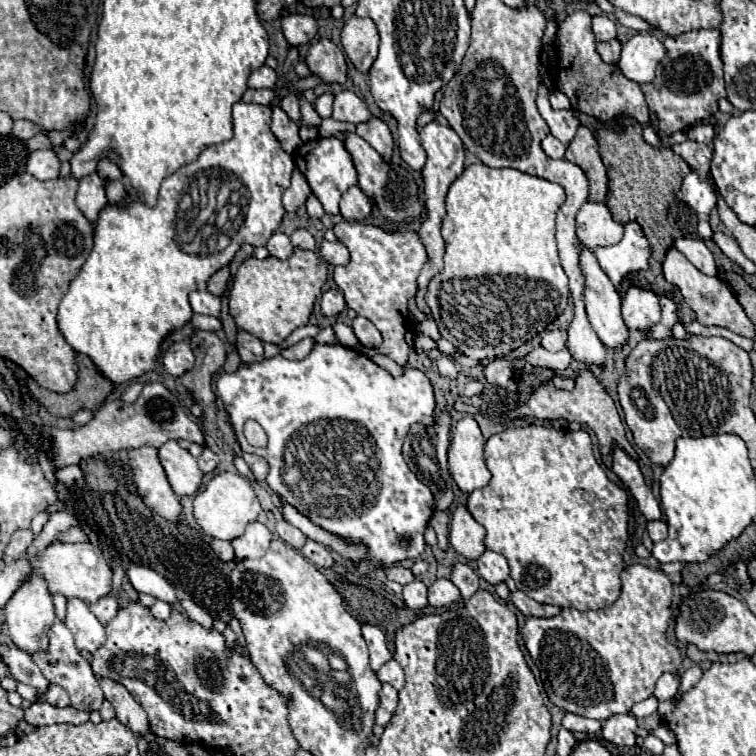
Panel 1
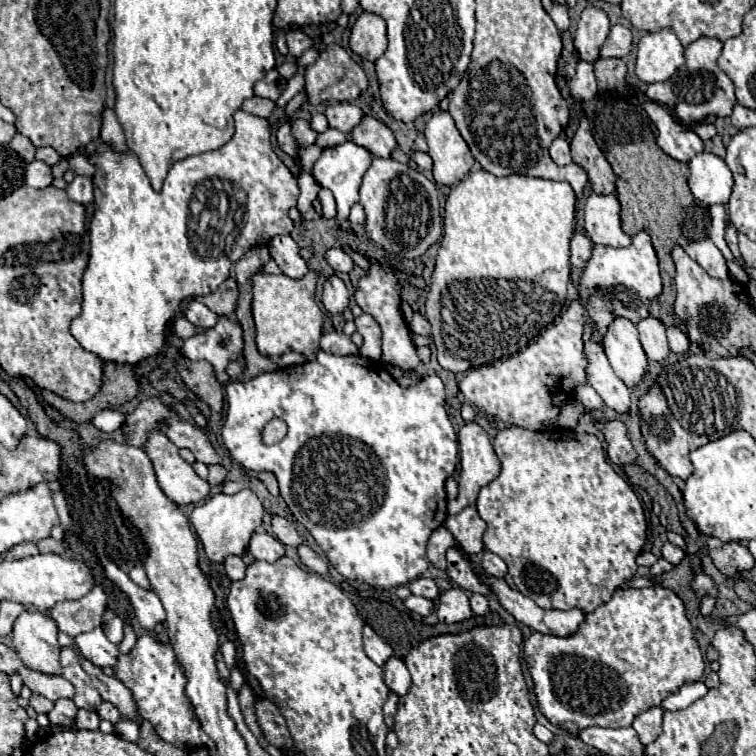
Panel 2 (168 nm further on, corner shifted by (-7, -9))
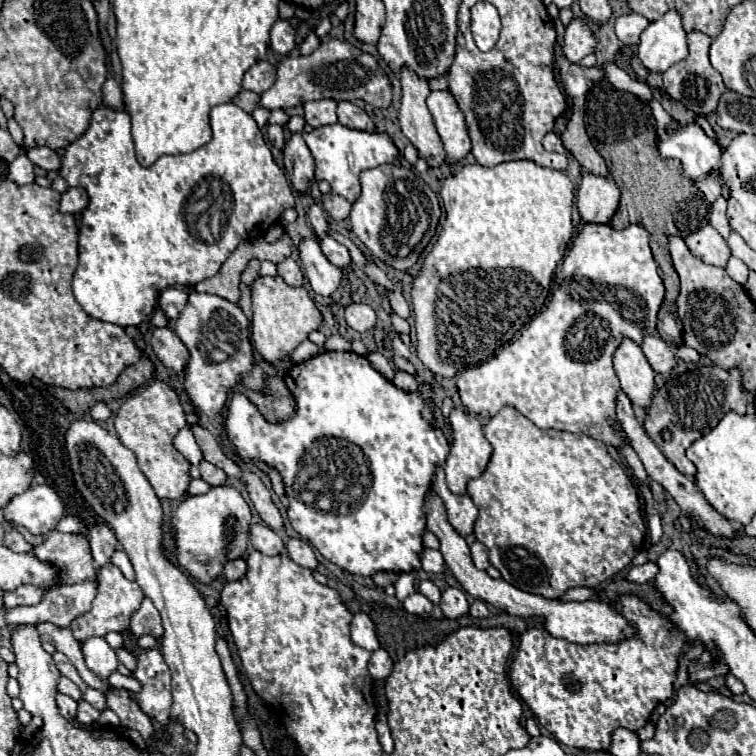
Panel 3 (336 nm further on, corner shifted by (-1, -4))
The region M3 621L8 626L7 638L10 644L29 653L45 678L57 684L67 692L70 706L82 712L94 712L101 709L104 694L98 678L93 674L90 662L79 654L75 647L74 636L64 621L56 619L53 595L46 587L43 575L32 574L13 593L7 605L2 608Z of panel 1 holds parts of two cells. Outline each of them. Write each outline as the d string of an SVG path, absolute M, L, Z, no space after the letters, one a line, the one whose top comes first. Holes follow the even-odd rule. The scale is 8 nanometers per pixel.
M32 574L13 593L7 605L2 608L3 621L8 626L7 638L10 644L27 653L38 652L48 648L47 632L56 621L53 595L46 587L43 575Z
M56 619L47 632L48 648L38 652L29 653L36 666L44 673L45 678L53 684L57 684L67 692L70 698L70 706L82 712L94 712L101 709L104 694L100 688L98 678L93 674L90 662L79 654L75 647L74 636L64 621Z

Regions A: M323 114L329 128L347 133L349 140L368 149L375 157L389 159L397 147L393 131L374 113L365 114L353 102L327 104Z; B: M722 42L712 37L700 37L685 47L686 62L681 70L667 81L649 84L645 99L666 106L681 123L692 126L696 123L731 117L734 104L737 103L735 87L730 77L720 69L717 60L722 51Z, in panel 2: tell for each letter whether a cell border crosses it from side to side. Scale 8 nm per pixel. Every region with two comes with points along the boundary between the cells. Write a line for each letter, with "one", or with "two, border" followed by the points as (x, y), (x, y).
A: two, border (365, 114), (355, 125), (348, 135)
B: one

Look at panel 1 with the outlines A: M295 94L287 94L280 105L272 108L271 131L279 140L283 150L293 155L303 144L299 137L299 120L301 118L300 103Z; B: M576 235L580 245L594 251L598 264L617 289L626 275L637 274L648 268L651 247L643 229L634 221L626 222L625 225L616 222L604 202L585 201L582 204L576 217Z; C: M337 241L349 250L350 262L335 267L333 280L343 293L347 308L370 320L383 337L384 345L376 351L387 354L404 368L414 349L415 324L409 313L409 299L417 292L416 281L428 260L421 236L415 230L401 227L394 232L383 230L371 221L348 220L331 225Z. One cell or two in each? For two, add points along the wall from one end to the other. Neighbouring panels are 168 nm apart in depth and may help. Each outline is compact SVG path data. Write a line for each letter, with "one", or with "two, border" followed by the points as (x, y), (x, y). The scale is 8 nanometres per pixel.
A: two, border (280, 104), (285, 113), (291, 119), (298, 122)
B: two, border (624, 225), (623, 234), (617, 243), (600, 246), (593, 250)
C: one

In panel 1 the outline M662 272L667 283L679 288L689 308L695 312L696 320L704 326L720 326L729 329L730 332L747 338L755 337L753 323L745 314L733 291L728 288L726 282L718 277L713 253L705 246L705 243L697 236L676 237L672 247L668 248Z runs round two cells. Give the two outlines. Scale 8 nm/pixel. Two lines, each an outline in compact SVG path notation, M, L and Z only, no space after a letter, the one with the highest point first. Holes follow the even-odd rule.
M697 236L676 237L672 247L677 248L703 274L707 274L707 276L718 275L719 270L716 268L713 253Z
M669 247L662 263L662 272L667 283L679 288L685 302L689 308L695 312L696 320L704 326L720 326L729 329L730 332L747 338L755 337L753 323L745 314L743 307L739 304L733 291L728 288L722 278L716 276L707 276L701 270L698 270L677 250Z

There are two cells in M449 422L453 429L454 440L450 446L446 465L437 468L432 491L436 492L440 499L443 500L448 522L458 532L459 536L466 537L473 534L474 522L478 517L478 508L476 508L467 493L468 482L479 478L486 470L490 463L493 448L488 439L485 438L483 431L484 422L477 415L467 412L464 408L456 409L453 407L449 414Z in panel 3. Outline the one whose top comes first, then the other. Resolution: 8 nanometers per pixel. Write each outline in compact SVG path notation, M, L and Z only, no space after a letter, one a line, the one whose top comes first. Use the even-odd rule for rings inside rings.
M453 407L453 410L449 414L449 422L453 429L454 440L450 446L446 465L443 466L446 485L452 494L467 494L468 482L479 478L484 470L486 470L490 463L493 448L488 439L485 438L483 431L484 422L477 415L467 412L464 408L456 409Z
M438 467L432 491L436 492L446 507L447 519L459 536L470 536L473 534L473 527L478 517L478 508L467 494L456 495L450 492L446 485L445 472L443 467Z

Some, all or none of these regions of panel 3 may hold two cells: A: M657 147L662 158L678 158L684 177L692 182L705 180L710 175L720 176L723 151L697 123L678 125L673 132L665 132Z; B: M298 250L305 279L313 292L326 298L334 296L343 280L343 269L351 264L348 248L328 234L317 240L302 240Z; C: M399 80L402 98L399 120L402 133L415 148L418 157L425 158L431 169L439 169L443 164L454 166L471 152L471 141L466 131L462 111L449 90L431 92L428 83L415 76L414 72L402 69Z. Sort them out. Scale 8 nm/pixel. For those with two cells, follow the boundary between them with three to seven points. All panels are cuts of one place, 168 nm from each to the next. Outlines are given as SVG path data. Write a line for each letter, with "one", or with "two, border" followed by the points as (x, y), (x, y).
A: one
B: two, border (319, 239), (318, 242), (323, 254), (342, 269)
C: two, border (430, 90), (426, 106), (441, 143), (445, 163)

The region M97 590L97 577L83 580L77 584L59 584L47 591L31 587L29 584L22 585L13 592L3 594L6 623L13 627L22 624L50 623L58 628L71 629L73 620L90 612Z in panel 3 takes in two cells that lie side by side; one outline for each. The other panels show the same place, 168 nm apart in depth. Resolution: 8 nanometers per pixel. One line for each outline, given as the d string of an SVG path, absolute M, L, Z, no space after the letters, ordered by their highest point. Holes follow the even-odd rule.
M97 577L83 580L83 582L77 584L56 585L47 590L42 600L35 606L22 606L5 611L6 623L13 627L22 624L50 623L58 626L58 628L71 629L73 620L77 620L79 616L90 612L97 590Z
M29 584L22 585L13 592L3 594L3 611L22 606L35 606L45 594L46 591L43 591L43 589L31 587Z

